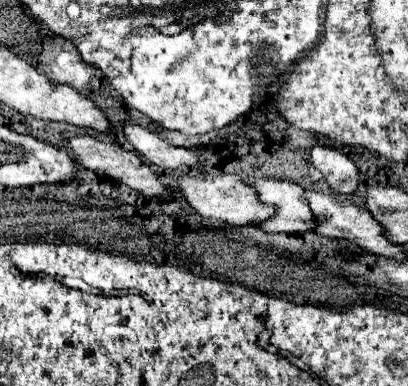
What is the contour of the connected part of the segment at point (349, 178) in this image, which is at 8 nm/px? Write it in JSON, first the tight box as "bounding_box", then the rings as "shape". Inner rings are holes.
{"bounding_box":[311,146,359,196],"shape":[[[315,146],[311,150],[311,162],[323,174],[333,192],[343,196],[355,194],[359,186],[359,170],[345,154],[331,148]]]}

